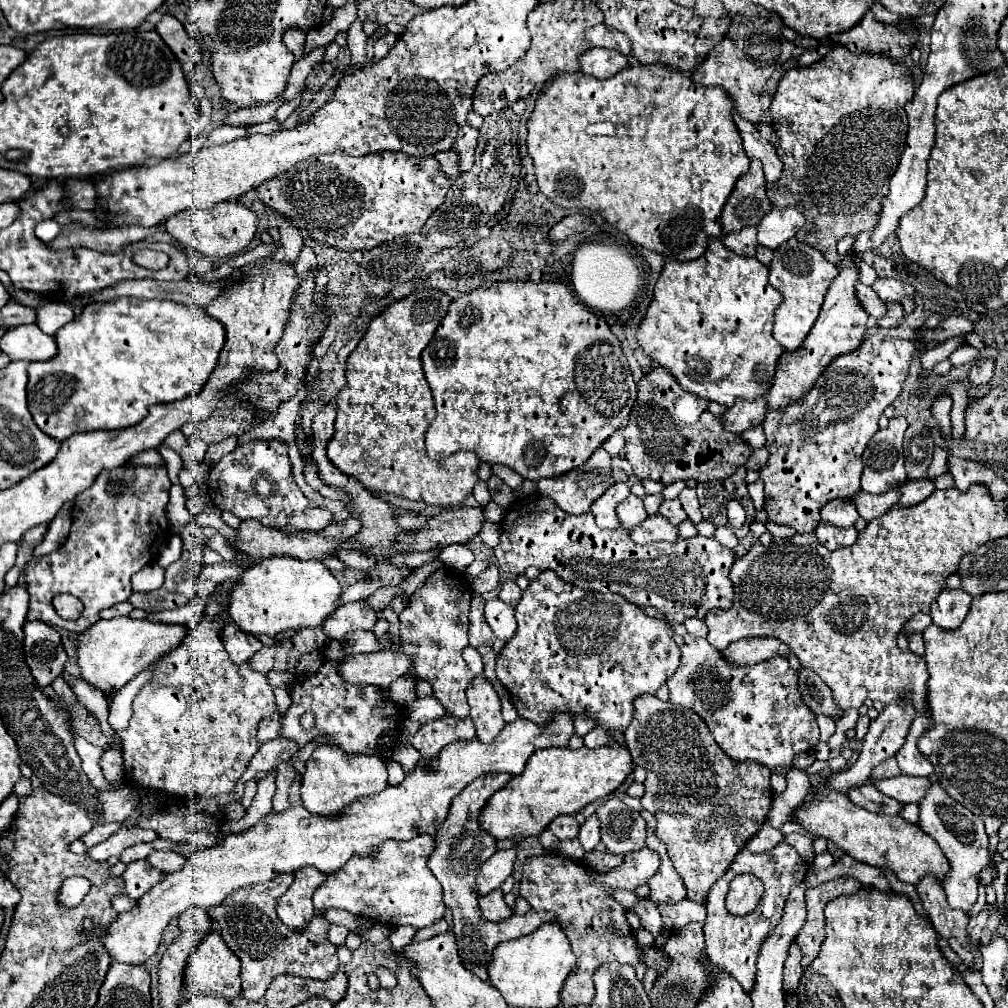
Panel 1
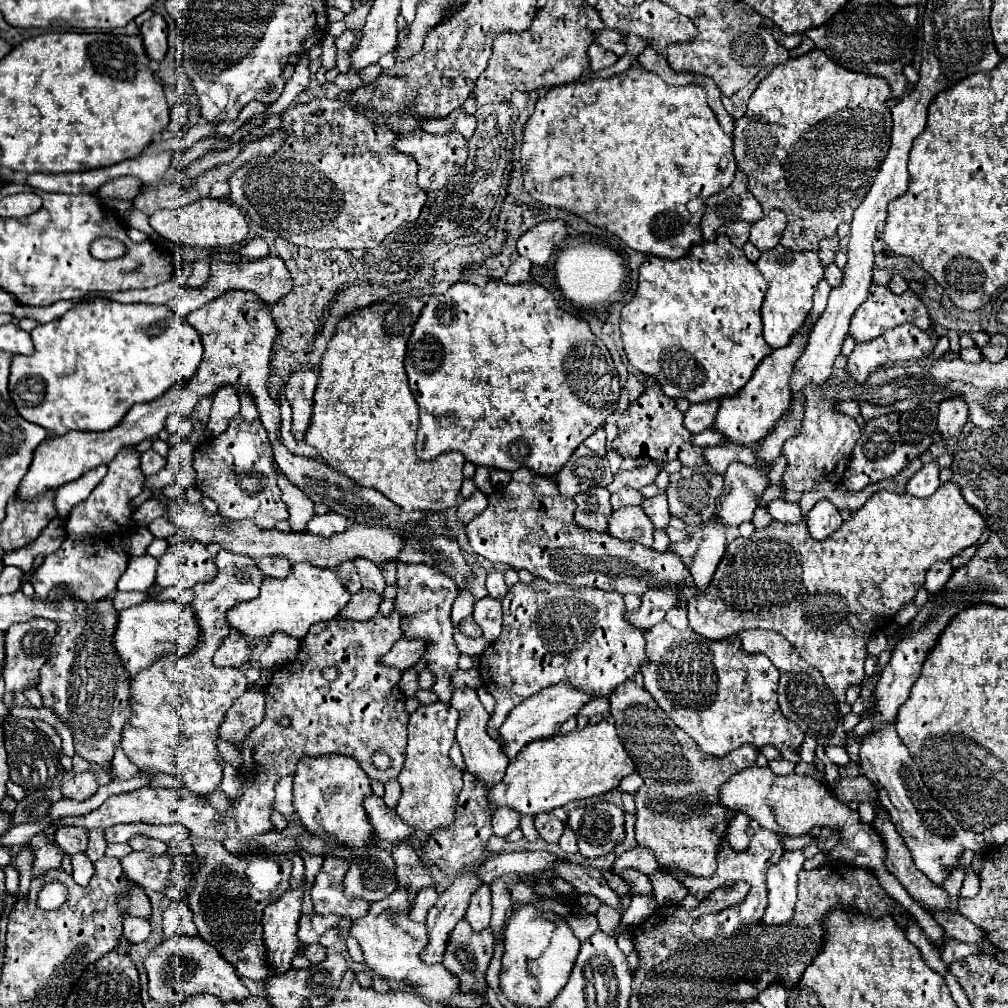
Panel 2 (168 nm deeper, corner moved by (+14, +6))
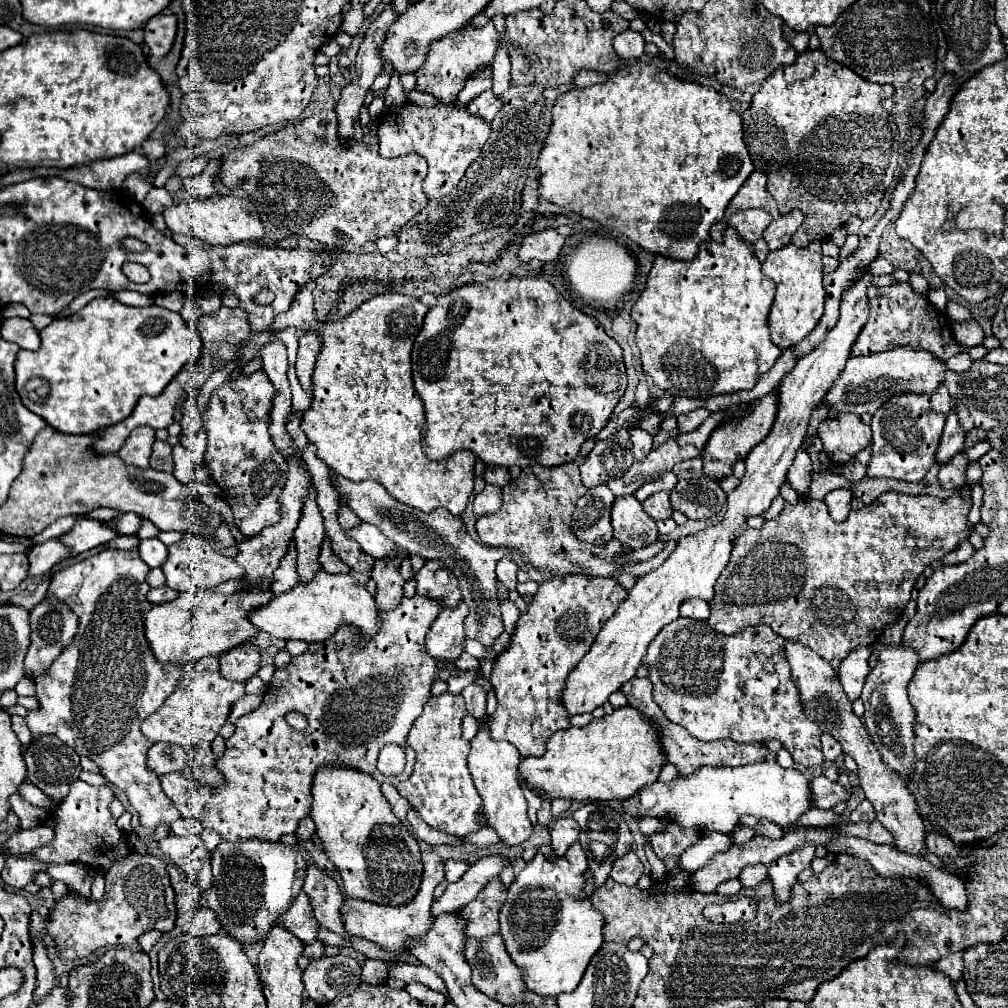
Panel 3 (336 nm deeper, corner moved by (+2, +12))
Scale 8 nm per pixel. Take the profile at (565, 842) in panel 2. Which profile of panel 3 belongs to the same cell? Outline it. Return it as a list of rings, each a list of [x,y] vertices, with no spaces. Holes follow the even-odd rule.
[[[574,842],[568,852],[558,860],[546,860],[542,854],[536,854],[534,860],[526,864],[526,868],[516,876],[512,886],[508,888],[508,898],[500,910],[500,934],[506,942],[506,950],[510,958],[524,970],[526,986],[538,996],[558,996],[562,992],[572,992],[594,956],[594,952],[602,944],[602,916],[592,908],[590,898],[576,896],[580,886],[584,886],[582,872],[588,868],[584,850],[580,842]]]

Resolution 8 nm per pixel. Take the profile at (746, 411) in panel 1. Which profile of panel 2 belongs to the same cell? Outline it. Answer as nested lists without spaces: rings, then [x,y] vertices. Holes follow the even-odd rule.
[[[712,400],[712,402],[702,402],[702,404],[692,404],[686,414],[684,414],[684,428],[692,434],[698,434],[702,430],[712,428],[716,410],[718,410],[720,402]]]

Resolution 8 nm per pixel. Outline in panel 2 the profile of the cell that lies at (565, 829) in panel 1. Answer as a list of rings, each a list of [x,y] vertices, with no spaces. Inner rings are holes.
[[[540,814],[540,816],[536,816],[536,830],[538,830],[540,838],[546,840],[548,844],[558,844],[558,840],[564,832],[564,822],[560,822],[552,814]]]

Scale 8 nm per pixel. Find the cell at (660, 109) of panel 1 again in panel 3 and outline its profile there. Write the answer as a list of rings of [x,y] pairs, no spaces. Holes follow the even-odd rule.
[[[638,62],[634,66],[622,68],[616,74],[612,74],[604,84],[594,84],[590,88],[574,88],[562,94],[554,108],[552,108],[552,126],[544,140],[544,148],[538,156],[538,168],[540,168],[540,194],[562,208],[568,208],[584,218],[596,220],[612,230],[618,230],[620,234],[626,234],[630,240],[634,240],[638,246],[662,254],[674,260],[692,260],[698,252],[700,242],[710,240],[710,226],[718,222],[724,216],[724,210],[730,202],[730,198],[740,190],[740,186],[746,182],[746,178],[754,172],[754,164],[750,160],[750,154],[746,150],[744,138],[742,138],[742,120],[732,110],[730,102],[724,94],[718,94],[714,88],[702,86],[698,82],[684,82],[676,76],[668,74],[668,70],[660,68],[656,62]]]

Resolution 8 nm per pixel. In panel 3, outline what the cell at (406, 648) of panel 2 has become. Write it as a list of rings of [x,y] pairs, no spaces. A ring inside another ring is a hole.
[[[462,602],[460,608],[444,608],[434,624],[430,626],[430,632],[426,634],[426,652],[434,658],[442,660],[456,660],[464,650],[464,618],[468,614],[466,604]]]

